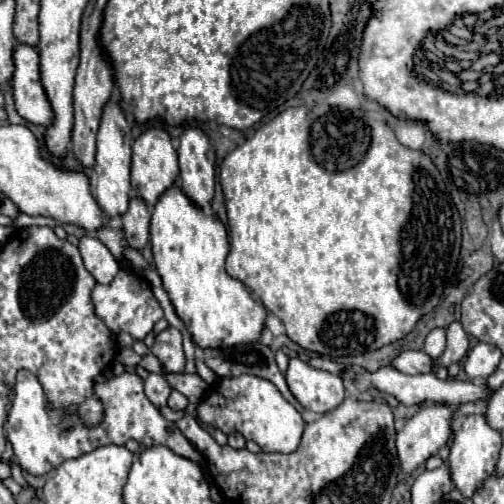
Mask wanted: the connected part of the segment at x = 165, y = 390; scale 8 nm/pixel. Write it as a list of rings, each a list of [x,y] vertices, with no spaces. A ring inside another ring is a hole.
[[[149,374],[145,380],[145,394],[157,408],[163,408],[163,406],[167,406],[171,386],[167,384],[163,374]]]

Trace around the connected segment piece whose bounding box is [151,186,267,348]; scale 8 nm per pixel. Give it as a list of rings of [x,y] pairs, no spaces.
[[[179,186],[167,188],[151,214],[151,246],[153,246],[153,258],[159,276],[163,278],[163,286],[169,292],[169,298],[177,310],[177,316],[185,322],[189,328],[193,342],[201,348],[221,348],[221,346],[237,346],[237,344],[249,344],[257,342],[261,336],[261,330],[265,326],[267,310],[261,302],[257,302],[247,286],[241,280],[235,280],[225,270],[225,258],[229,254],[229,242],[227,242],[227,230],[223,222],[211,214],[207,216],[195,202],[191,202]]]

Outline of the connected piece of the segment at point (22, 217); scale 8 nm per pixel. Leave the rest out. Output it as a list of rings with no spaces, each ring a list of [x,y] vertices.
[[[21,212],[17,214],[14,222],[18,228],[27,228],[27,226],[49,226],[49,228],[53,228],[53,226],[55,226],[55,220],[53,220],[53,218],[27,216],[27,214],[21,214]]]

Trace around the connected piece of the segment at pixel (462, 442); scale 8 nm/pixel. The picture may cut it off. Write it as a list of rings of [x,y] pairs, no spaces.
[[[473,414],[467,416],[459,428],[459,432],[455,432],[453,436],[453,444],[451,444],[451,454],[449,454],[449,468],[451,468],[451,480],[455,482],[457,490],[471,498],[473,492],[483,484],[485,478],[489,478],[495,472],[495,464],[499,460],[499,450],[503,446],[501,440],[501,432],[493,430],[487,424],[485,414]]]

